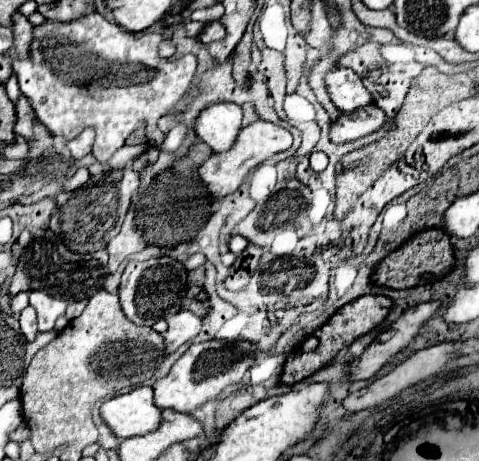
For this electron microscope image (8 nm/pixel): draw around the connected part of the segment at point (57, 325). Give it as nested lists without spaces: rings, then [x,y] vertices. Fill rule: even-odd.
[[[33,290],[33,294],[29,294],[29,300],[39,316],[39,332],[51,332],[51,330],[61,332],[69,324],[65,316],[65,310],[67,310],[65,300],[51,298],[41,290]]]

